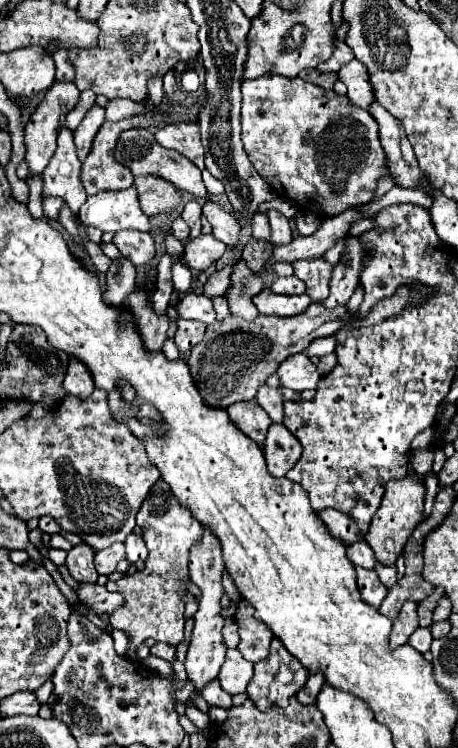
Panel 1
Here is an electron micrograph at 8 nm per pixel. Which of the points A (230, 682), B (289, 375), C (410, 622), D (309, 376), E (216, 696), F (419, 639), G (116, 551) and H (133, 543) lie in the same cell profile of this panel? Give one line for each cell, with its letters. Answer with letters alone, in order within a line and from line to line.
A
B D
C
E
F
G
H

